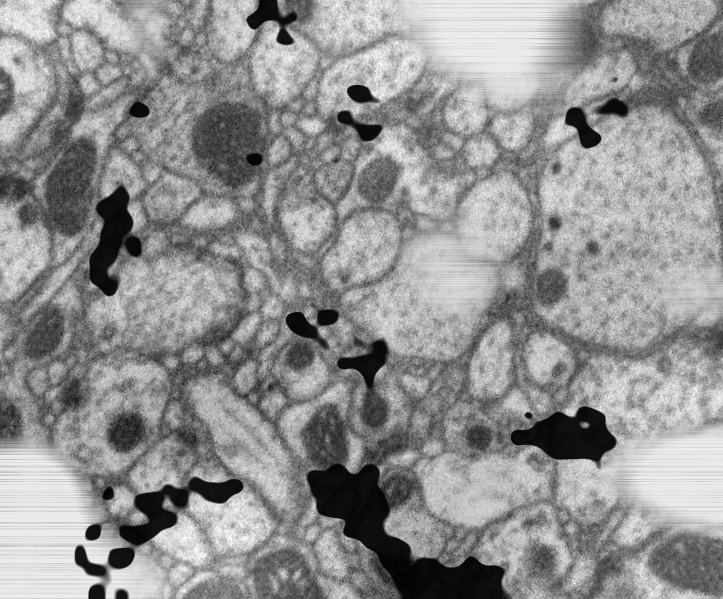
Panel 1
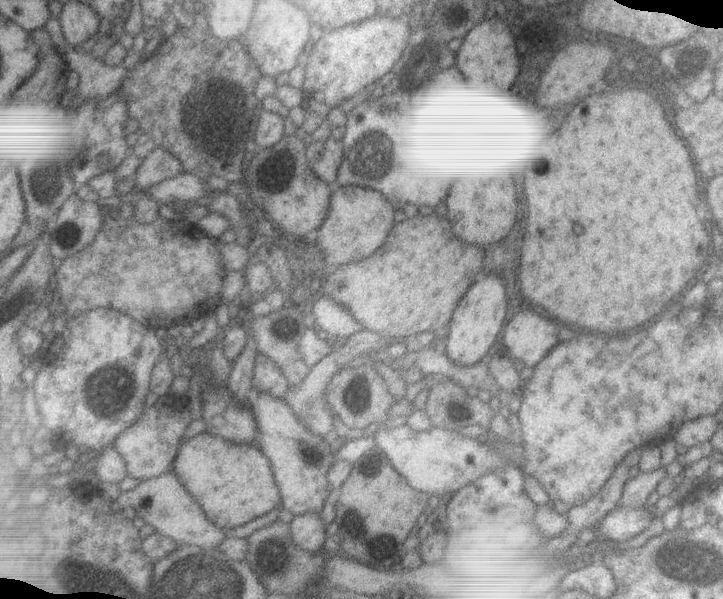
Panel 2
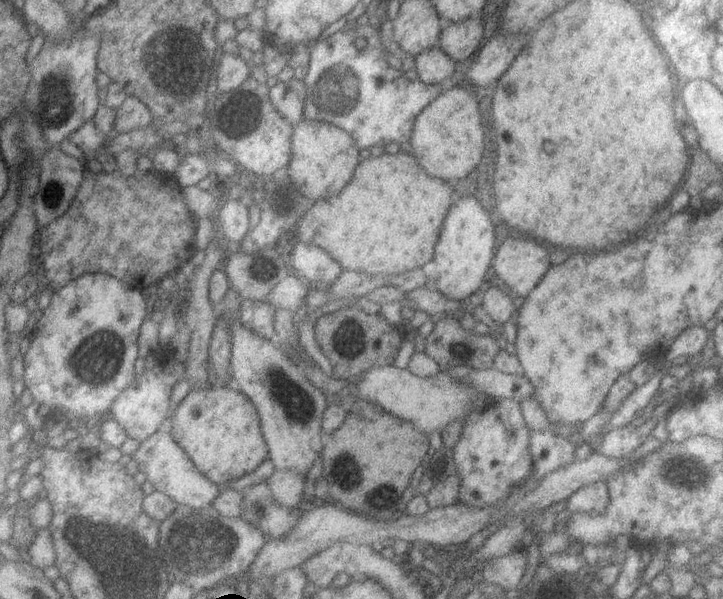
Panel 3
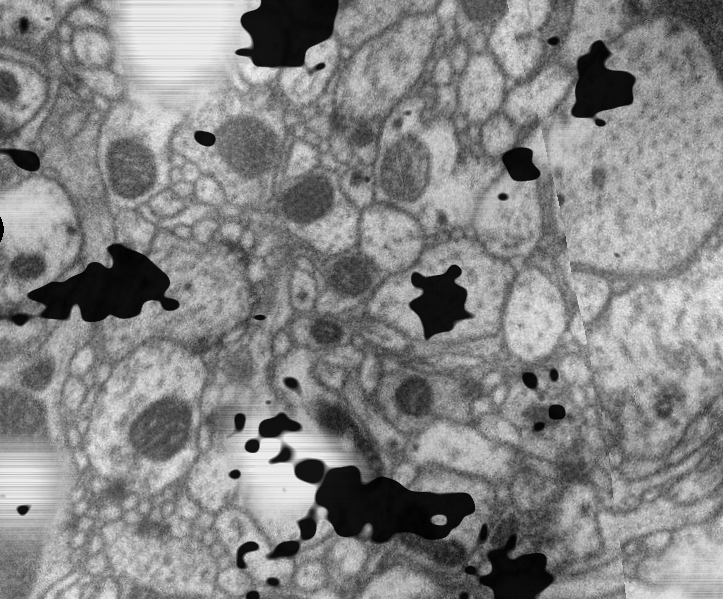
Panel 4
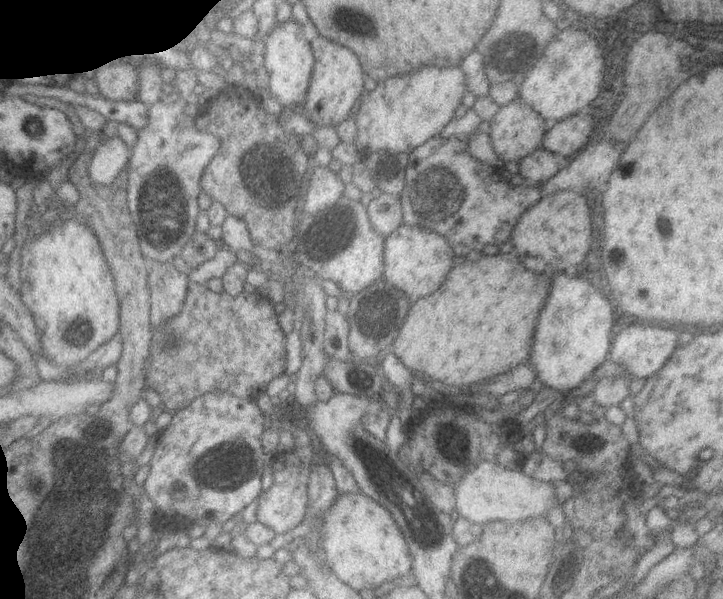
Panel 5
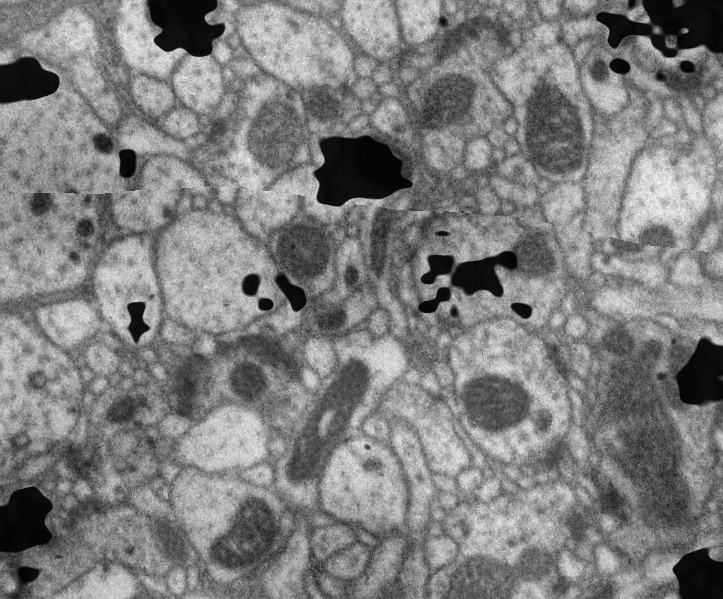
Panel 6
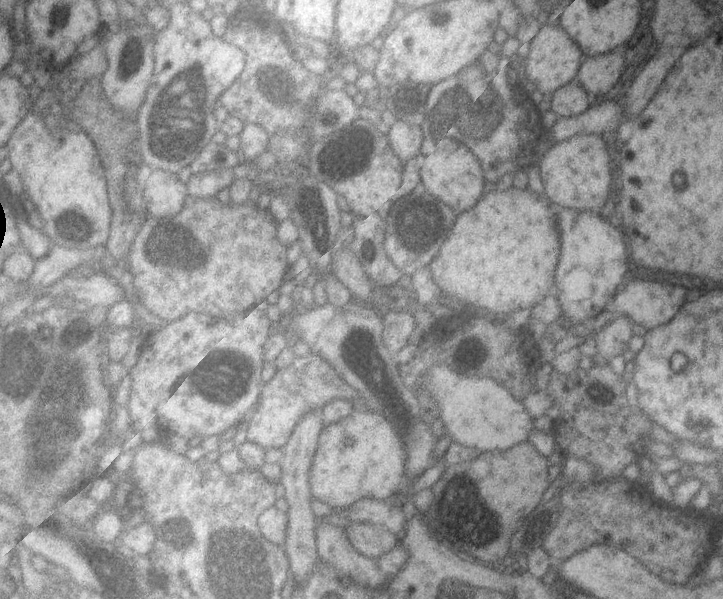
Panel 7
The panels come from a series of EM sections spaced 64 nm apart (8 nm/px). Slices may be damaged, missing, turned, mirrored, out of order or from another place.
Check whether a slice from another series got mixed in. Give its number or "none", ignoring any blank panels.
none

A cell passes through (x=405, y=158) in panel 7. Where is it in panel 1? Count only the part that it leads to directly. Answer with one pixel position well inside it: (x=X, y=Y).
(x=334, y=179)

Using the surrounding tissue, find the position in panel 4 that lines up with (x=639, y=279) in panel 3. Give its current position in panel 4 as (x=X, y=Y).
(x=704, y=307)

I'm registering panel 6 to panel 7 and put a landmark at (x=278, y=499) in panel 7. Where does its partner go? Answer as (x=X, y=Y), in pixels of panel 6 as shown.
(x=438, y=526)

